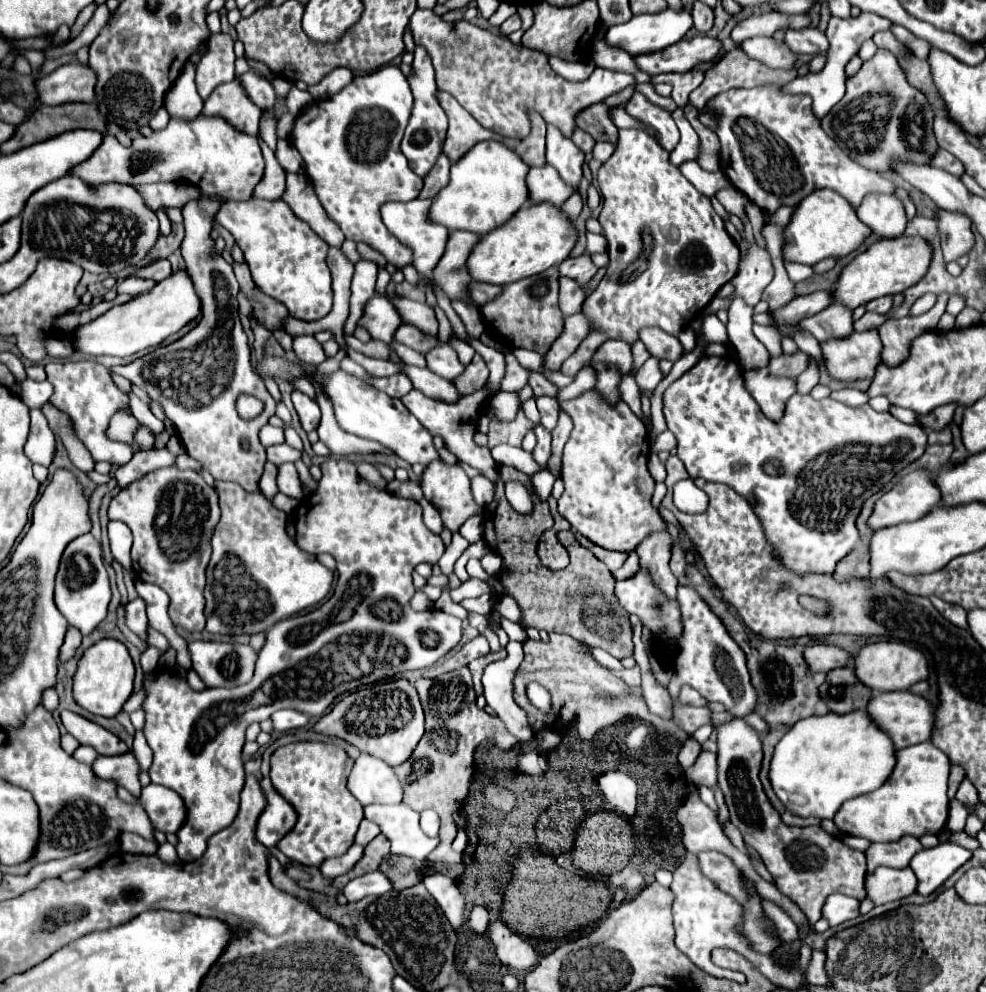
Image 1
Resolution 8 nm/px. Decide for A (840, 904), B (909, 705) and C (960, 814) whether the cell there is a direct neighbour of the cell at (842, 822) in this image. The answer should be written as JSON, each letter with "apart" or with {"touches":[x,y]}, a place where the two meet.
{"A":"apart","B":{"touches":[913,745]},"C":{"touches":[947,813]}}

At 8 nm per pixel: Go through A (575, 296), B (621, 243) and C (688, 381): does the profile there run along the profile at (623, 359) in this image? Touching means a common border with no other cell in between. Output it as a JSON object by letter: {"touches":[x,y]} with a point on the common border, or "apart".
{"A":"apart","B":{"touches":[609,339]},"C":"apart"}

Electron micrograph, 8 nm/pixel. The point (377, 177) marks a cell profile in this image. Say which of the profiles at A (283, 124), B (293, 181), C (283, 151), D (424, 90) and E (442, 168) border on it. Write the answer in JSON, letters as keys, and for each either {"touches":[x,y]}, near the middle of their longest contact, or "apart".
{"A":{"touches":[292,128]},"B":{"touches":[322,204]},"C":{"touches":[298,153]},"D":{"touches":[405,129]},"E":{"touches":[422,187]}}

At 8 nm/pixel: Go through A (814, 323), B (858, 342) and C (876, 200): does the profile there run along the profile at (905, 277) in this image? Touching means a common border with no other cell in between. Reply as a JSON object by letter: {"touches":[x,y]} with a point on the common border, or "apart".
{"A":{"touches":[843,304]},"B":"apart","C":{"touches":[893,237]}}

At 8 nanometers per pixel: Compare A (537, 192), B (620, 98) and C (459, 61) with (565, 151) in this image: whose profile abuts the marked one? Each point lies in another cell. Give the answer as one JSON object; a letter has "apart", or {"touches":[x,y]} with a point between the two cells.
{"A":{"touches":[560,176]},"B":"apart","C":{"touches":[558,129]}}

